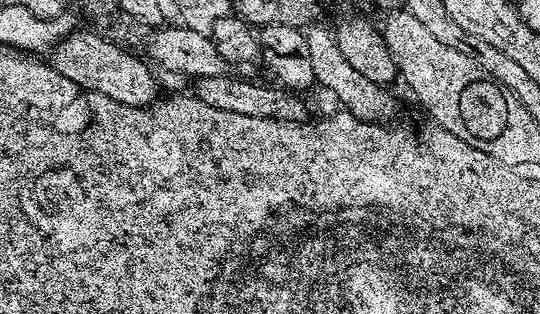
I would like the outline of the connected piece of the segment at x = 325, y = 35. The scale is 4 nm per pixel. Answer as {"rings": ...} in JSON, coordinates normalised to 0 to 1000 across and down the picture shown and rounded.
{"rings":[[[574,83],[565,99],[569,156],[576,182],[576,220],[583,220],[585,261],[596,264],[631,325],[626,331],[637,350],[648,354],[657,373],[665,373],[681,392],[719,395],[726,382],[720,376],[726,373],[728,350],[735,341],[726,296],[720,293],[722,280],[704,264],[680,258],[680,245],[670,245],[659,220],[650,220],[650,207],[643,207],[635,169],[628,169],[622,108],[611,89],[607,99],[602,86],[585,83]]]}

